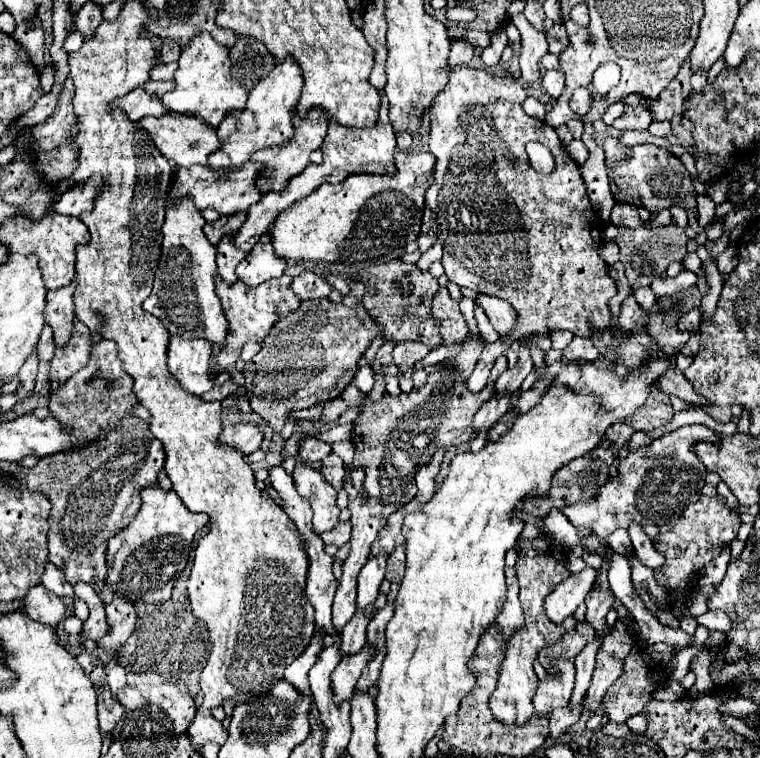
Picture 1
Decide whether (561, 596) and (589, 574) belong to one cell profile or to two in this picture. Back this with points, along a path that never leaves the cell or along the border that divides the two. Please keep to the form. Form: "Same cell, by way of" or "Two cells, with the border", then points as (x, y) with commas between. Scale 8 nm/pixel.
Same cell, by way of (570, 598)

